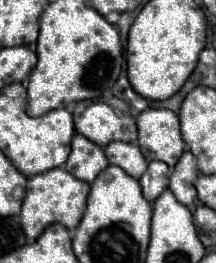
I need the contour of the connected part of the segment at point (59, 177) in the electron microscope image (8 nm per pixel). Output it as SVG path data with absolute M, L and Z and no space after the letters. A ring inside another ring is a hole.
M63 167L29 177L27 195L21 207L21 227L27 235L27 241L33 243L43 233L43 229L51 223L61 223L67 229L75 229L83 217L87 195L89 195L89 183L73 177Z

